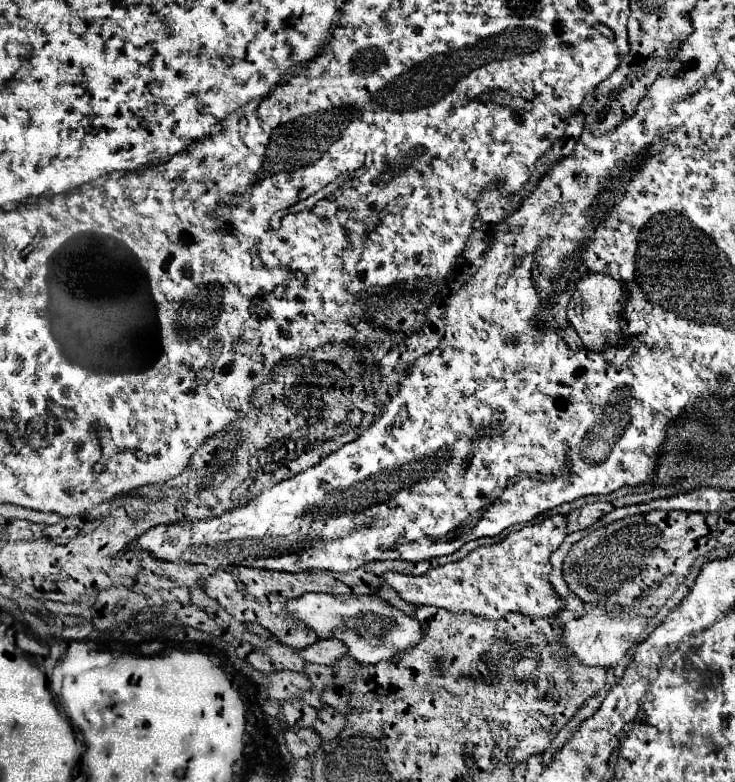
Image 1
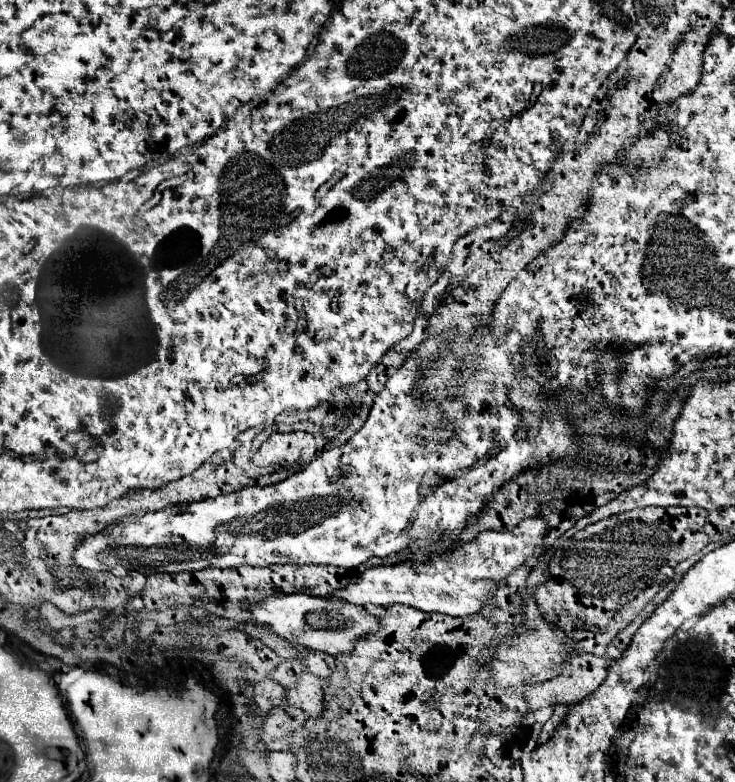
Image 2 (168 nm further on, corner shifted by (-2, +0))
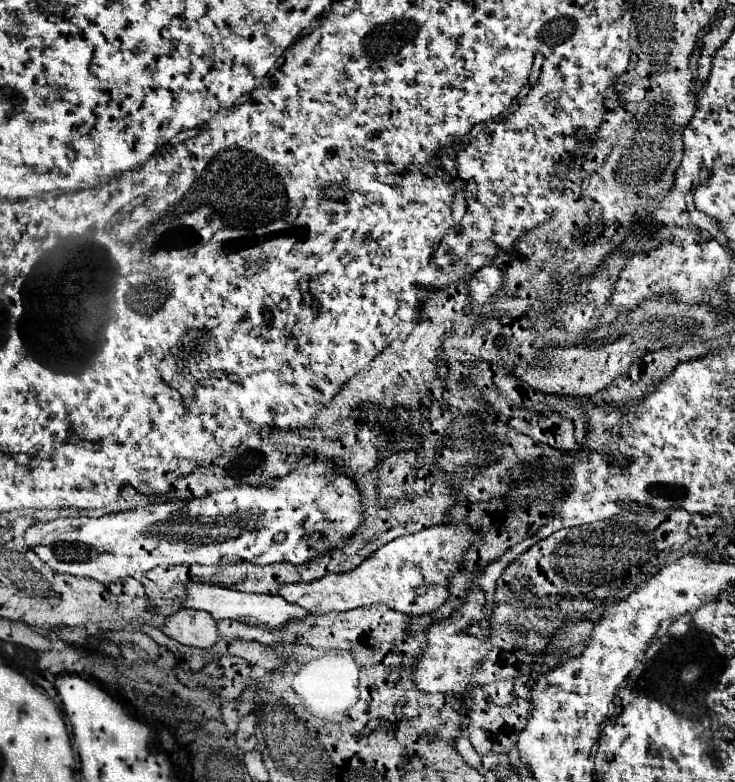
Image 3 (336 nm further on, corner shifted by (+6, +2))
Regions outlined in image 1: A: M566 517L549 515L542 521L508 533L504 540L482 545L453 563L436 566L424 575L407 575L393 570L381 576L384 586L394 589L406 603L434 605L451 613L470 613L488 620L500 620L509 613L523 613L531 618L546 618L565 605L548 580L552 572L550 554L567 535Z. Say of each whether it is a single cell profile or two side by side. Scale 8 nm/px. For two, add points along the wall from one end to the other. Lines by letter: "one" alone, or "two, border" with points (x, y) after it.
A: one

